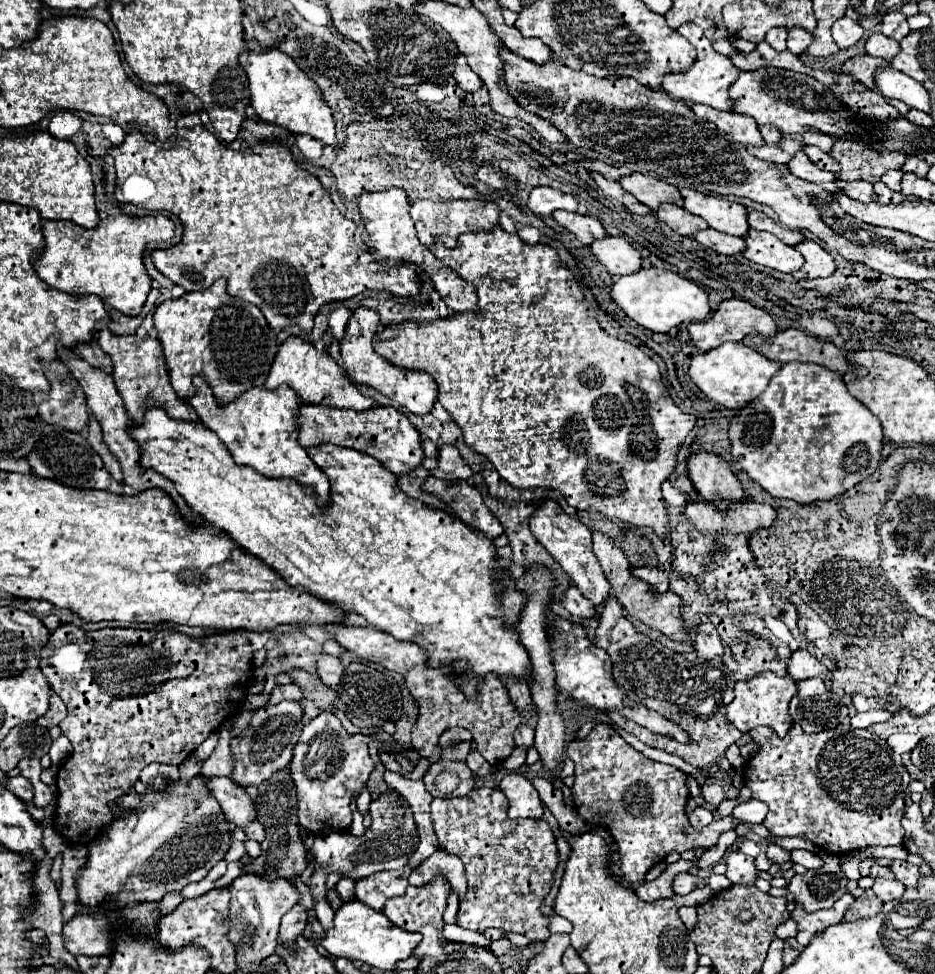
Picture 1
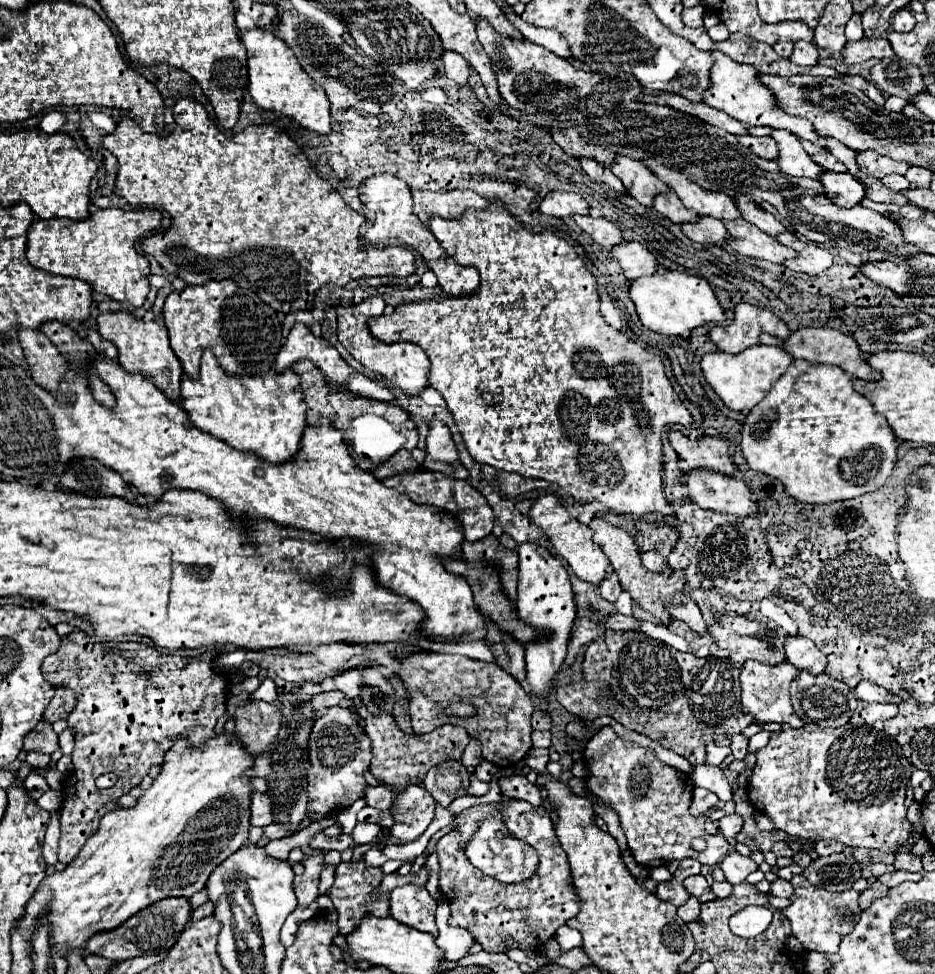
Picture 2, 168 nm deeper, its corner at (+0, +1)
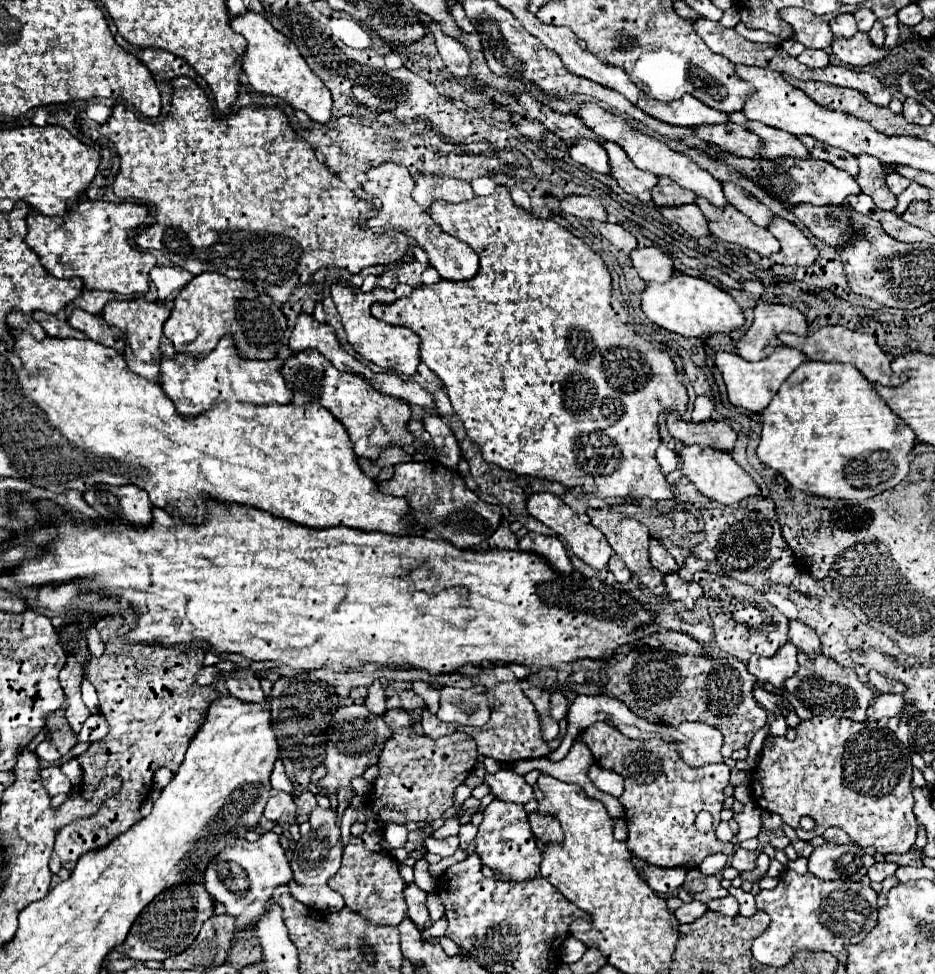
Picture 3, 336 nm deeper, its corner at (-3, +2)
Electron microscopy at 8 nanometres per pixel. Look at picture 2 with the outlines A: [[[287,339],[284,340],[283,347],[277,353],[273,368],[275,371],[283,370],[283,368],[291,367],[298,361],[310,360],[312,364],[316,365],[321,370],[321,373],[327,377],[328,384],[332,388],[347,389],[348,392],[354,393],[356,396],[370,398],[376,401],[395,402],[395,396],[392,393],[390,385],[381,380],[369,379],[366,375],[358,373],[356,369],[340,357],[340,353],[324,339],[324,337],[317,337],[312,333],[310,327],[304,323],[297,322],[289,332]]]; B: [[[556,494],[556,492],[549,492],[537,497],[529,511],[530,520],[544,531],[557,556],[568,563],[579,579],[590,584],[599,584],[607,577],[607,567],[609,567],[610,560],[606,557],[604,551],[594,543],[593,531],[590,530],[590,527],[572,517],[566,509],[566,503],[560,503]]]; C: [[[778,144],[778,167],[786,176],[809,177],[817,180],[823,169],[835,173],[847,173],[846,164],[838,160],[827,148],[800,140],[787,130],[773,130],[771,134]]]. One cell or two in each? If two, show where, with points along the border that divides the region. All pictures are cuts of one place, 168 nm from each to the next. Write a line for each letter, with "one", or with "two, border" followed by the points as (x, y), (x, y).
A: one
B: one
C: two, border (801, 140), (801, 147), (804, 151), (823, 168)

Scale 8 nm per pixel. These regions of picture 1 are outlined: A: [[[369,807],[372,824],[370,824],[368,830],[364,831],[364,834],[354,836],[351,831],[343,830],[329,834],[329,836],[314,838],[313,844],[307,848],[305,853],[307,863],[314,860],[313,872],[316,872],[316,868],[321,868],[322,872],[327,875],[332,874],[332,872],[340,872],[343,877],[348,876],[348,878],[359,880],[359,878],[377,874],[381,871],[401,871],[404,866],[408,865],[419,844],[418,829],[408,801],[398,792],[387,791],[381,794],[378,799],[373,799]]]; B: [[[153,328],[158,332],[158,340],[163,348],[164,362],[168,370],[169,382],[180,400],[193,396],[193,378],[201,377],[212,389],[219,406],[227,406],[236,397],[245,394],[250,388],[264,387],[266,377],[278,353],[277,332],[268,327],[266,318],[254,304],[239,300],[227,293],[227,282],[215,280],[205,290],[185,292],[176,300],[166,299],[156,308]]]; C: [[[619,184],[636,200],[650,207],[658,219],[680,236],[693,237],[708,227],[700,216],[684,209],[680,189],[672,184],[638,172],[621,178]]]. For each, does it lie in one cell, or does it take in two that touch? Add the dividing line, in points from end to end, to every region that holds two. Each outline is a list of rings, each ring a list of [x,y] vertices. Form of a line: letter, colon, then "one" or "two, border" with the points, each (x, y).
A: one
B: one
C: two, border (682, 207), (673, 203), (664, 203), (654, 212)

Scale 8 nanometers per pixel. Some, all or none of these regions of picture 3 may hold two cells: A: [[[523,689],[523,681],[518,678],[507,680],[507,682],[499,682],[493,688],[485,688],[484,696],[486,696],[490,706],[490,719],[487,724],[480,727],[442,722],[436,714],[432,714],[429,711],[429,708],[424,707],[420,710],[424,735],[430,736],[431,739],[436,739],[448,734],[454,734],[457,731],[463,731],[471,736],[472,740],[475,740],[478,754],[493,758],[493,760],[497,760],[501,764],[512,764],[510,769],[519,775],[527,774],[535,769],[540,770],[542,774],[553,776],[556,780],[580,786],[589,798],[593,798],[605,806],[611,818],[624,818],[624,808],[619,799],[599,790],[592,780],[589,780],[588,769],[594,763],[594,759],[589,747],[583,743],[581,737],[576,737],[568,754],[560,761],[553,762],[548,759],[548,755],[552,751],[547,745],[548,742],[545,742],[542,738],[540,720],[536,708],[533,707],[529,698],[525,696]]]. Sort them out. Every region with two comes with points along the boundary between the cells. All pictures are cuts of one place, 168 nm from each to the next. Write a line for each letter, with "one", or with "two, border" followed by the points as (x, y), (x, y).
A: two, border (547, 757), (525, 758), (511, 763)

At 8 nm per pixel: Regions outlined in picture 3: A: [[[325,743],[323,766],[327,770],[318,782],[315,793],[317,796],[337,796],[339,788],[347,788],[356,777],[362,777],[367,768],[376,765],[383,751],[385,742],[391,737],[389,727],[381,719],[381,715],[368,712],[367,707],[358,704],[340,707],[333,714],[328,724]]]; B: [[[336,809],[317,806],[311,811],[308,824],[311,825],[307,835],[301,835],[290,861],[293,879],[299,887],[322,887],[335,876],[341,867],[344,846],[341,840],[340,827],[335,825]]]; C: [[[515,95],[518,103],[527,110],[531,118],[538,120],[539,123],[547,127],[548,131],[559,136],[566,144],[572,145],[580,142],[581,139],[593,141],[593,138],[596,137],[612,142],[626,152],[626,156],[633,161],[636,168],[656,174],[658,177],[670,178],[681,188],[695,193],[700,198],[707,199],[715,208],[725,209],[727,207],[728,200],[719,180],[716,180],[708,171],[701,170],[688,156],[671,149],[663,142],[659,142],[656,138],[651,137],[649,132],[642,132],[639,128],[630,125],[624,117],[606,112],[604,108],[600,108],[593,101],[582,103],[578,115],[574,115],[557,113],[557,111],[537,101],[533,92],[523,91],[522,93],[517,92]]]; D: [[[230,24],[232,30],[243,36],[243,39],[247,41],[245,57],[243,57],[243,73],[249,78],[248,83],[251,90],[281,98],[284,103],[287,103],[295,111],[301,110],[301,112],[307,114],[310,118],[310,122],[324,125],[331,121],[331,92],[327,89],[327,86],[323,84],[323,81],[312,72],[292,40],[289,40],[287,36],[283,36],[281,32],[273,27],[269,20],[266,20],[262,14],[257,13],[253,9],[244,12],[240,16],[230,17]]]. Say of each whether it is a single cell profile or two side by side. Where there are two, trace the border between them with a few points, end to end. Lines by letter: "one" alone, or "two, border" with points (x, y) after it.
A: one
B: one
C: two, border (578, 115), (587, 126), (596, 136)
D: one

